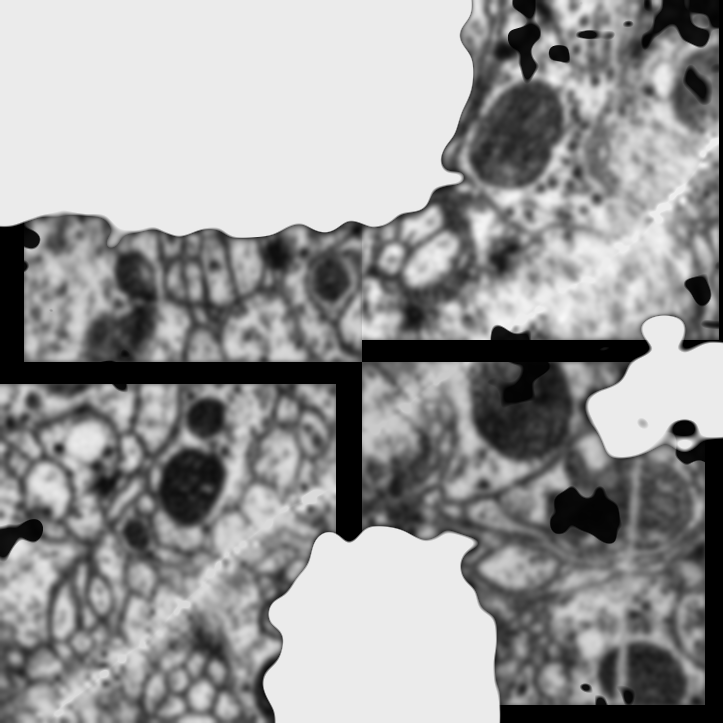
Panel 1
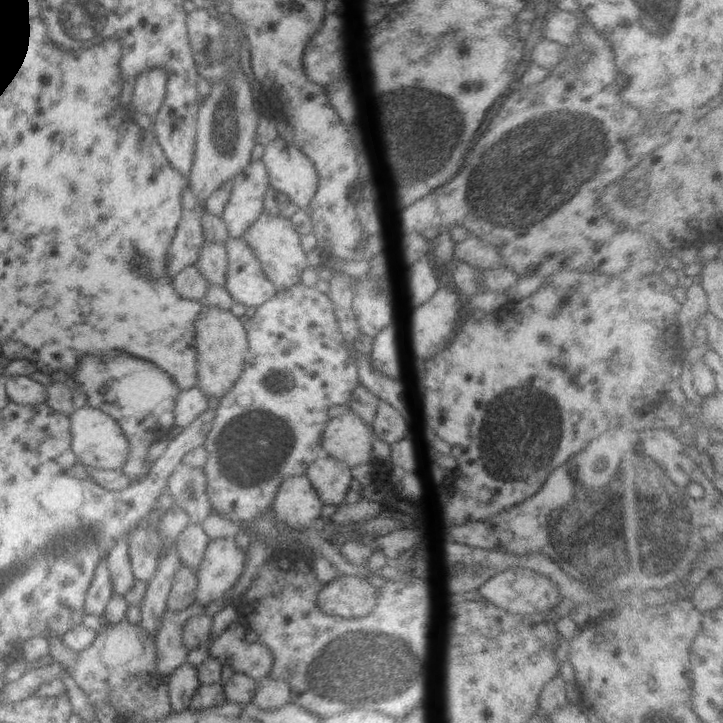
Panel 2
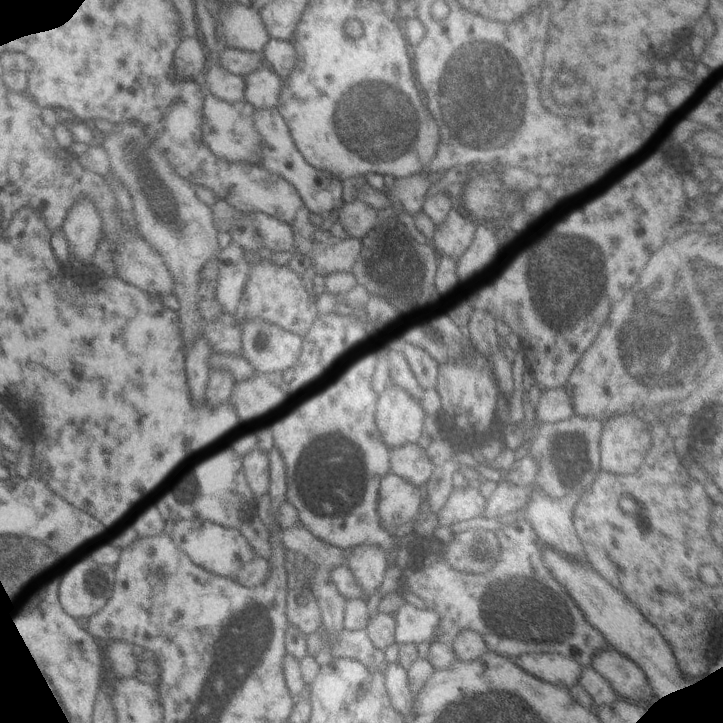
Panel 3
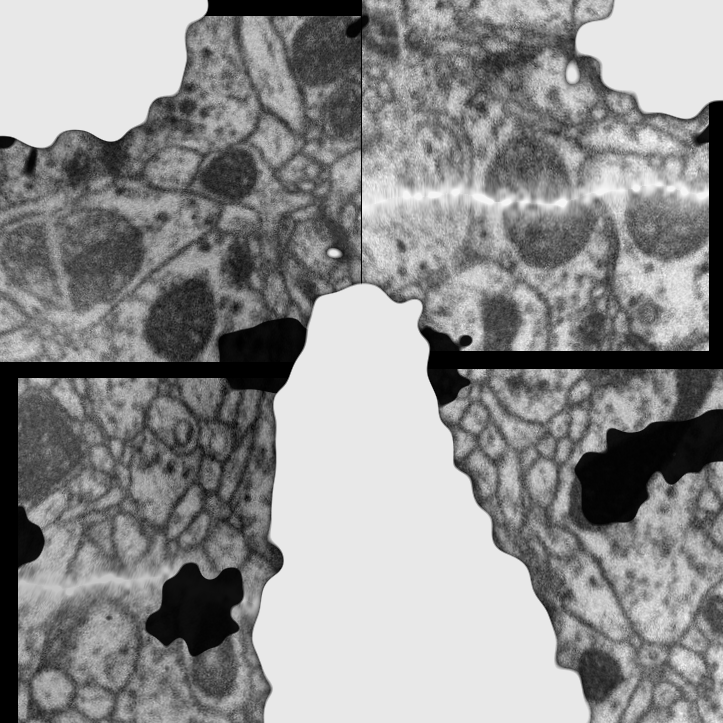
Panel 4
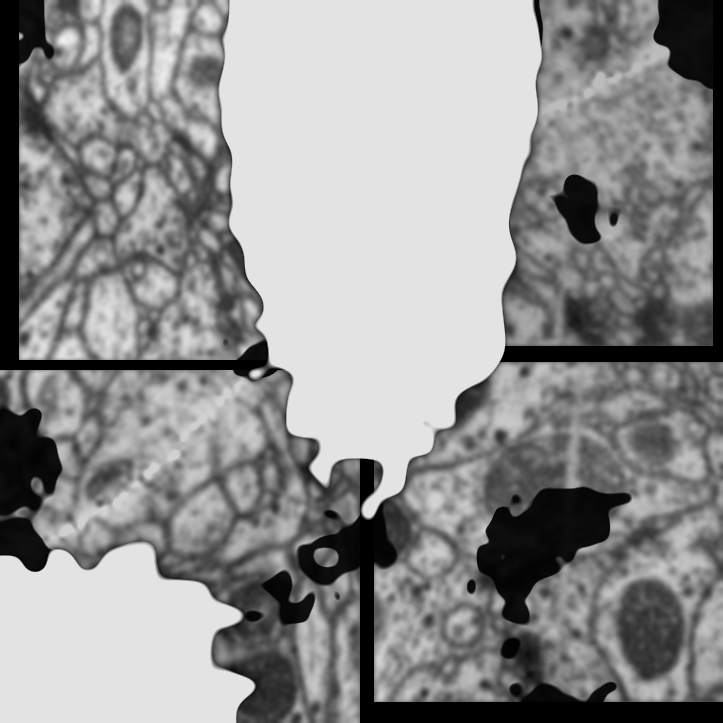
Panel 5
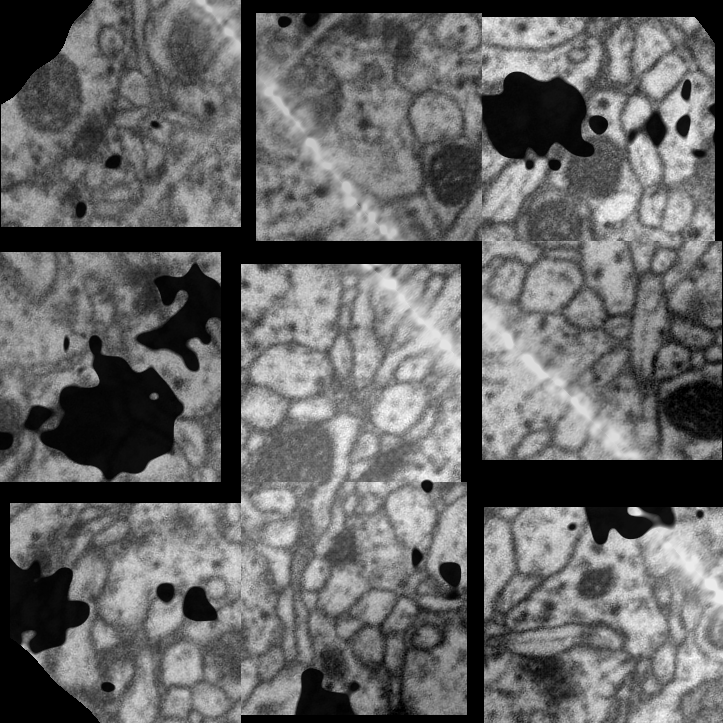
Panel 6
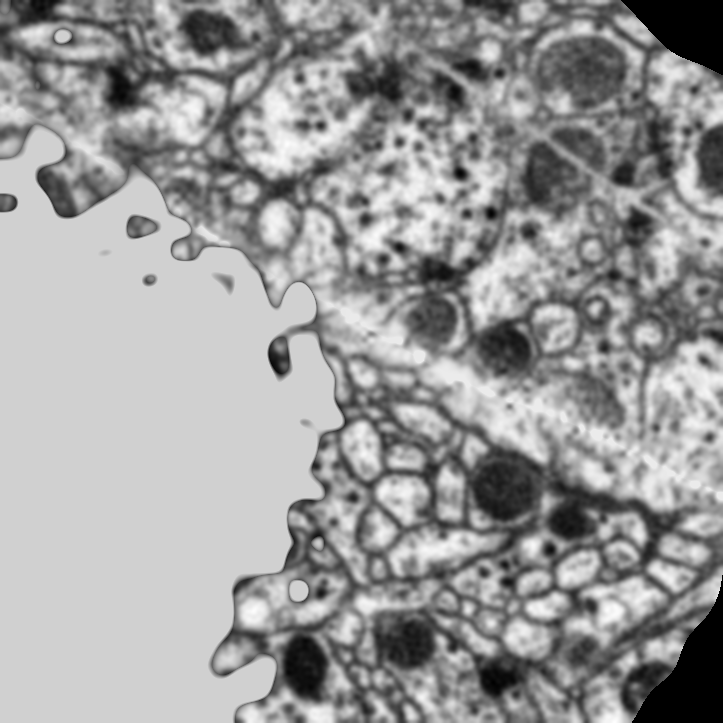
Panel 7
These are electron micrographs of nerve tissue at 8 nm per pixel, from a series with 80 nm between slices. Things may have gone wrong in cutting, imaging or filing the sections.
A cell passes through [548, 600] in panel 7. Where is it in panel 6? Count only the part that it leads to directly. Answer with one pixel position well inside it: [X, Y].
[680, 211]

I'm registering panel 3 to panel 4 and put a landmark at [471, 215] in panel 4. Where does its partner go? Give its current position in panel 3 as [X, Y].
[547, 49]

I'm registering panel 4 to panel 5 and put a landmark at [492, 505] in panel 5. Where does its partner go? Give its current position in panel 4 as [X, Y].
[124, 231]

